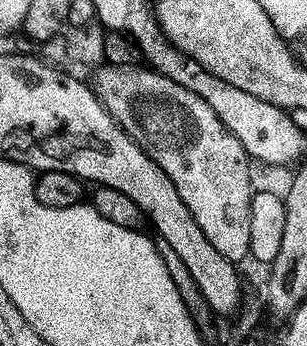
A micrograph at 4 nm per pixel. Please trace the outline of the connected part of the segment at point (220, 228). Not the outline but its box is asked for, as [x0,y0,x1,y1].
[93,65,253,263]

